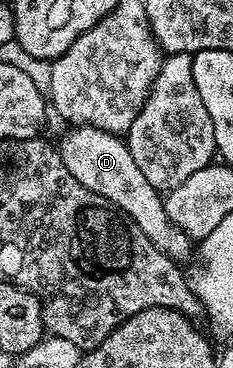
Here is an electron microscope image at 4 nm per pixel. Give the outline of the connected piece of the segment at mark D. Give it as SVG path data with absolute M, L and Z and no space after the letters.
M78 126L69 131L58 149L66 168L70 168L70 173L74 175L74 180L82 180L90 192L106 196L106 200L119 206L122 213L130 215L134 224L138 224L138 228L150 236L154 248L158 248L158 252L167 258L181 260L191 254L193 257L194 242L167 215L161 191L146 180L131 156L127 141L119 134L111 134L93 126Z

